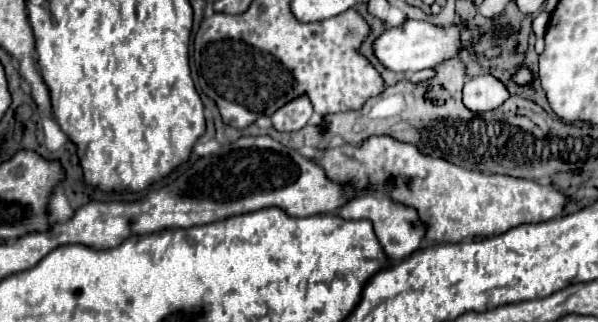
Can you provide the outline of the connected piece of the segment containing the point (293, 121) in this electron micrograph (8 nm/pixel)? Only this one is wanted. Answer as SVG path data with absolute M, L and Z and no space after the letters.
M299 97L295 101L289 101L283 109L279 109L271 117L271 121L277 131L299 131L309 123L311 115L313 115L313 109L307 97Z

